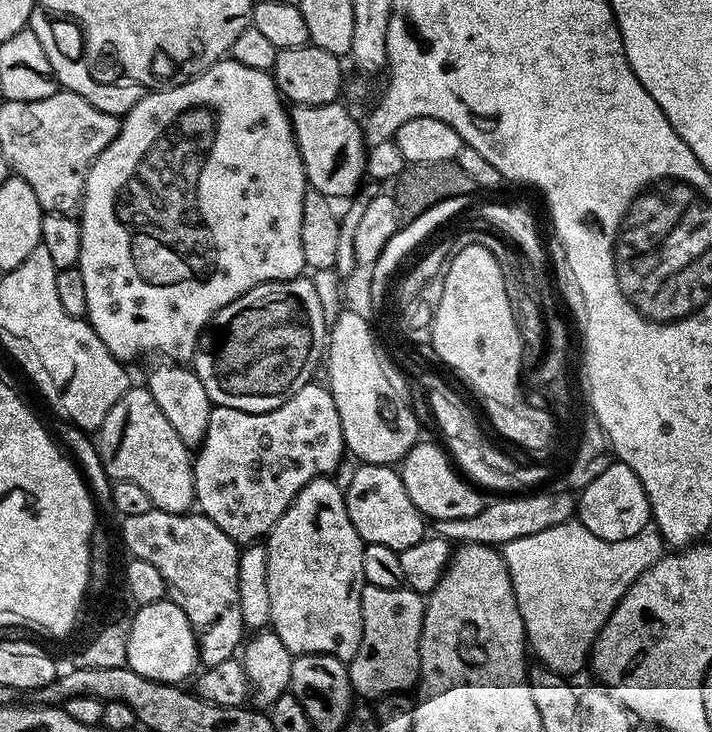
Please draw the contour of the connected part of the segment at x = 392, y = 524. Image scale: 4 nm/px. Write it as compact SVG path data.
M387 464L359 465L360 469L349 478L344 488L346 514L350 514L350 522L354 530L358 530L360 539L365 544L390 546L390 550L401 552L414 546L426 535L426 517L410 502L410 494L406 494L406 486L402 482L399 471Z

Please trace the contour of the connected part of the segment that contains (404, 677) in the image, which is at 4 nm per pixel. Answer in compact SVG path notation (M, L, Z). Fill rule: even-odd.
M365 584L362 590L362 642L358 654L347 661L348 677L352 691L357 697L365 696L368 702L375 702L381 696L395 692L408 692L417 687L420 678L420 635L424 621L425 597L407 586L385 590L383 586Z

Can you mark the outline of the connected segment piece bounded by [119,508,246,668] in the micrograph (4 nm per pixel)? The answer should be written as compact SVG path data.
M151 508L146 514L134 514L133 516L123 517L120 523L120 536L124 539L124 544L128 547L128 556L141 560L142 562L150 562L154 567L162 573L162 578L168 587L167 599L172 600L186 614L186 618L190 618L190 626L196 632L196 641L200 647L200 662L204 668L213 668L218 666L218 662L226 662L233 659L237 655L238 649L241 647L242 641L246 636L244 619L242 618L242 606L238 598L238 558L240 557L240 548L226 534L222 534L222 530L218 526L214 526L214 522L210 522L210 518L206 518L199 511L189 510L186 512L167 512L161 508Z

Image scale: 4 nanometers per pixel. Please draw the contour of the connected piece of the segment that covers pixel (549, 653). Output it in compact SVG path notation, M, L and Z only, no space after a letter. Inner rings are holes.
M579 522L550 526L539 534L526 534L526 538L514 538L514 542L503 545L504 561L510 570L518 610L522 614L524 634L529 649L536 651L541 665L551 668L557 674L576 672L585 667L596 638L604 628L610 614L630 586L650 566L654 566L665 555L666 545L659 528L649 526L638 530L634 538L603 540Z

